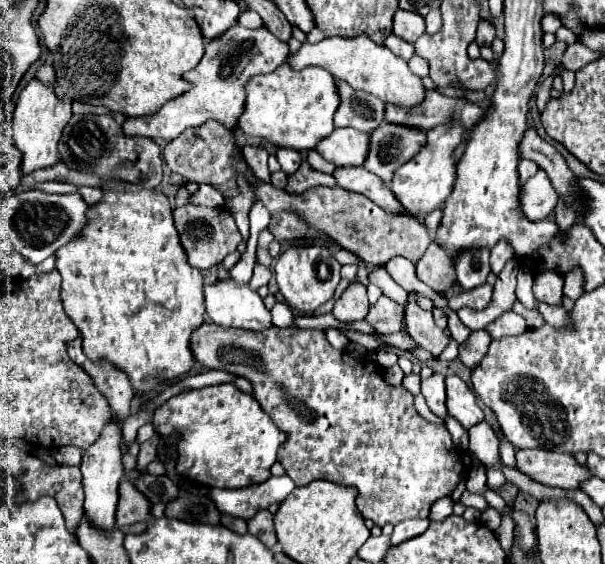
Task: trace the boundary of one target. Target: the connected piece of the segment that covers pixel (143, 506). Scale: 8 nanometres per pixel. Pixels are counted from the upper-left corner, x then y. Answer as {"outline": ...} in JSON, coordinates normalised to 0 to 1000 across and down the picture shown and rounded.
{"outline":[[[213,851],[197,855],[197,890],[193,890],[193,908],[190,908],[190,929],[213,933],[233,922],[250,918],[250,894],[240,887],[240,879],[220,862]]]}

